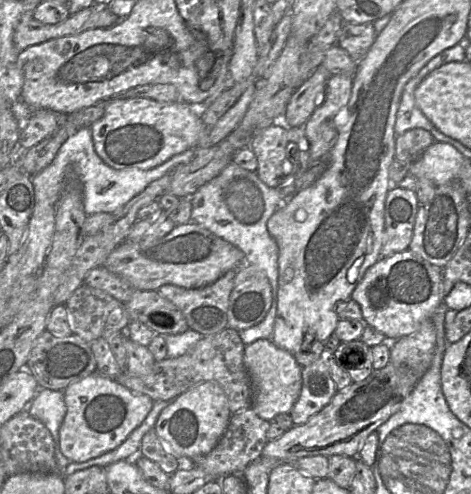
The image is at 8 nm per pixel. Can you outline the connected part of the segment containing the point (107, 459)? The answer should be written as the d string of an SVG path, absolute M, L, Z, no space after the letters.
M156 400L151 411L144 421L128 436L128 438L117 448L101 456L81 463L70 463L61 474L66 477L76 471L90 468L92 466L107 467L121 460L133 460L138 454L143 436L154 428L161 411L170 401Z

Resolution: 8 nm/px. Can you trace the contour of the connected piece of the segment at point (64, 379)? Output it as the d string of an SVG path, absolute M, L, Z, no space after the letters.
M44 331L36 340L28 362L27 370L35 377L39 388L63 391L69 385L97 371L97 363L88 343L76 335L57 337Z

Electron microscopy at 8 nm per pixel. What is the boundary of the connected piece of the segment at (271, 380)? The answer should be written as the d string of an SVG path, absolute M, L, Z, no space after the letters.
M257 339L245 345L243 359L251 378L252 408L257 415L271 421L279 413L290 412L302 387L302 367L295 356L277 346L271 339Z

